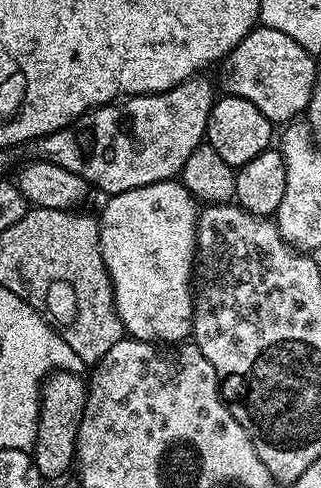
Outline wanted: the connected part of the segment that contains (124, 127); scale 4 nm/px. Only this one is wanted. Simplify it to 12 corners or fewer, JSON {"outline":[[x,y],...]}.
{"outline":[[211,84],[97,106],[27,143],[104,196],[166,182],[205,141]]}

